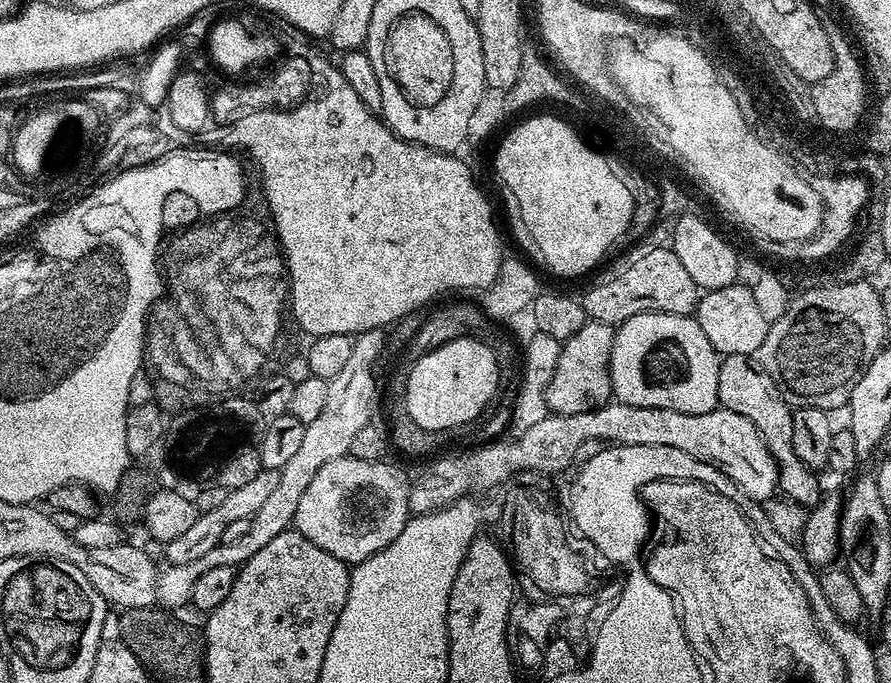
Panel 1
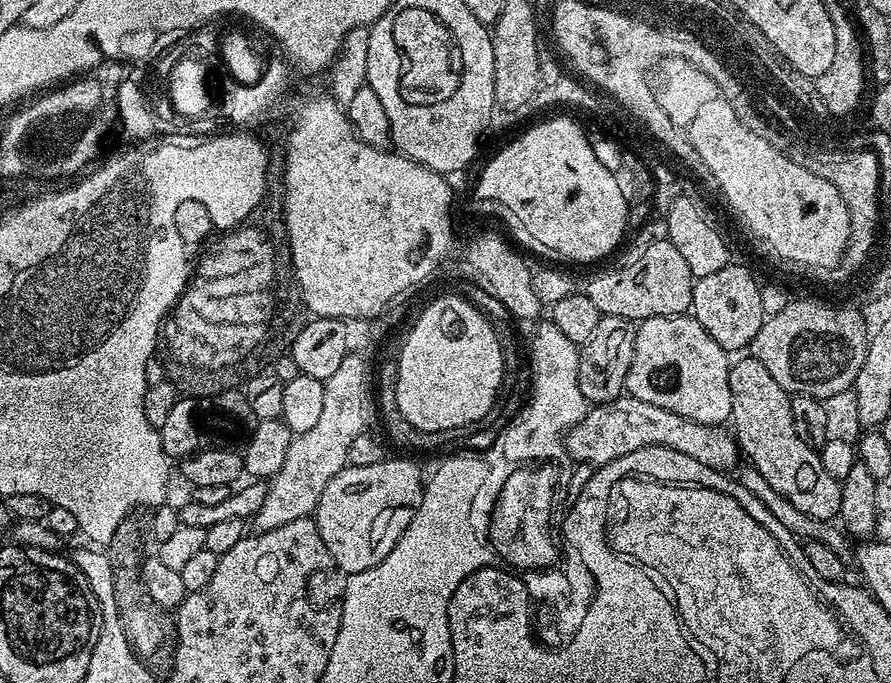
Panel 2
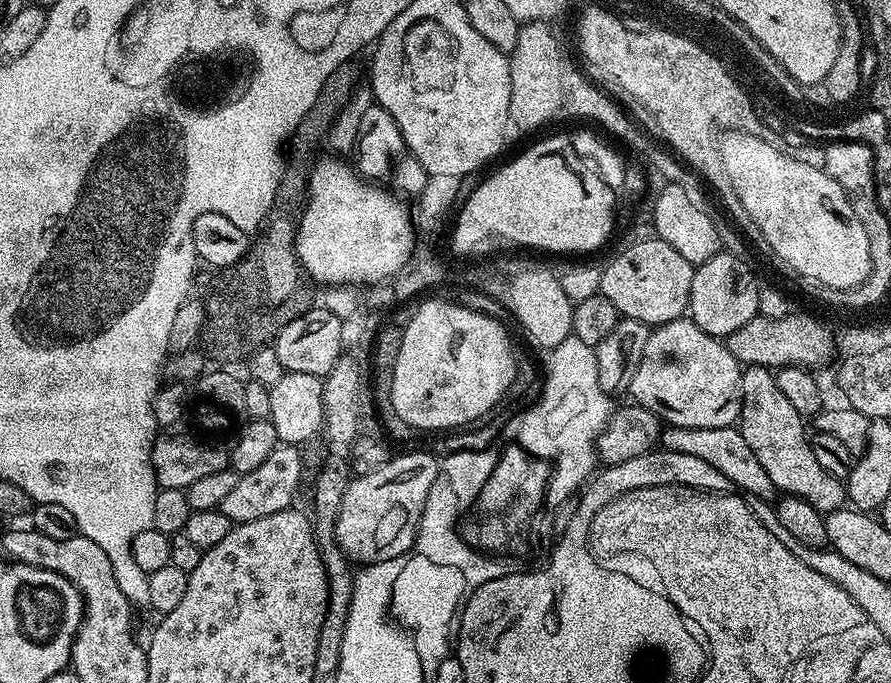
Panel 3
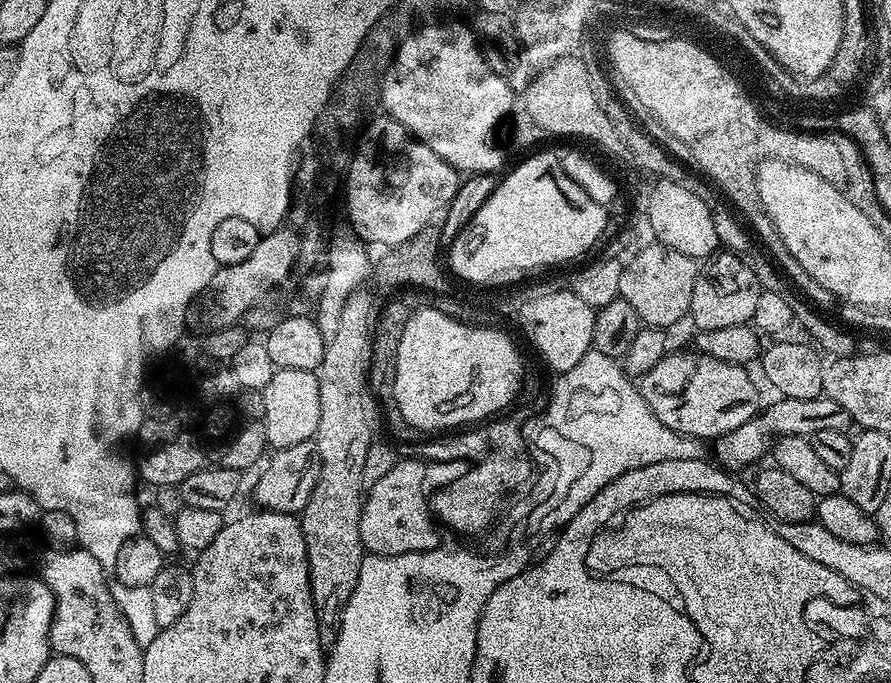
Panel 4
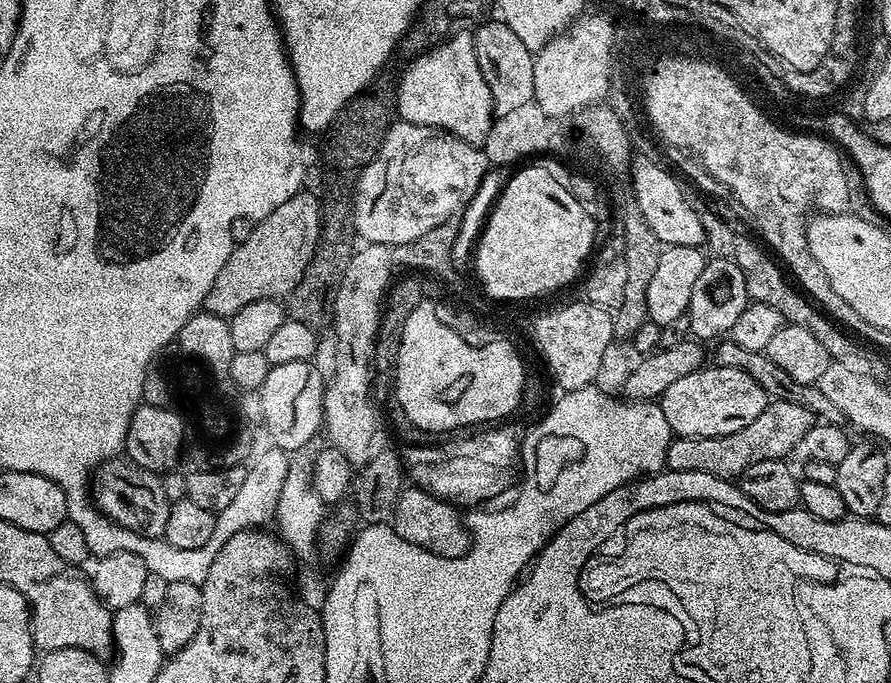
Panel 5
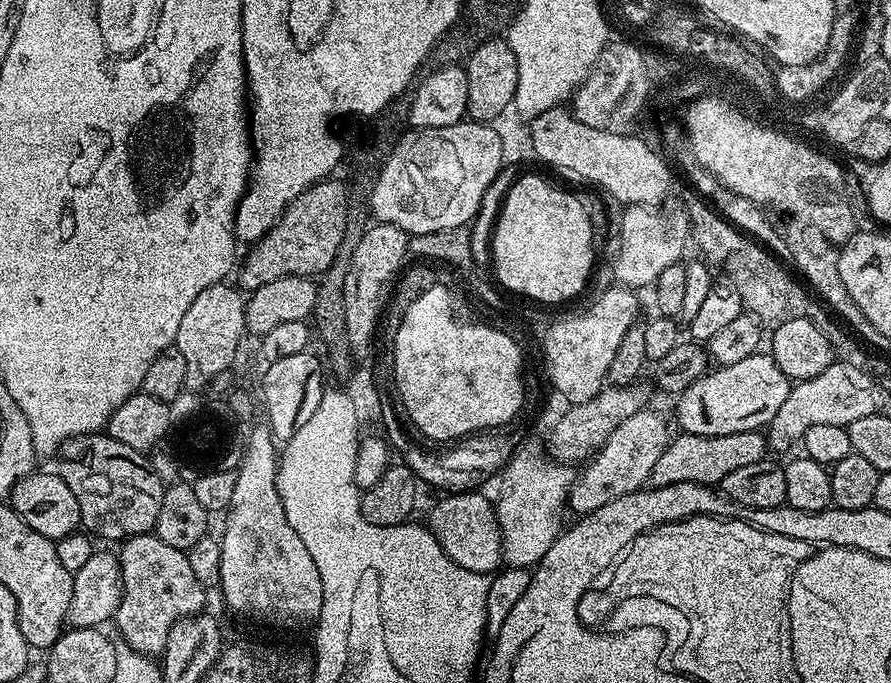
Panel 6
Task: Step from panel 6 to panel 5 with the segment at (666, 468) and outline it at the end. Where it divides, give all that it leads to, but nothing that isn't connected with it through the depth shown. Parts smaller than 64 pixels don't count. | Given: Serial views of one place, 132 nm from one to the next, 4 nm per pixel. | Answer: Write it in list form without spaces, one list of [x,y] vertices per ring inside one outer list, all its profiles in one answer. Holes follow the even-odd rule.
[[[772,400],[742,430],[725,436],[676,436],[666,450],[667,470],[703,470],[706,474],[718,474],[718,478],[735,481],[754,462],[784,460],[792,451],[797,451],[810,426],[814,423],[812,412],[794,402]]]

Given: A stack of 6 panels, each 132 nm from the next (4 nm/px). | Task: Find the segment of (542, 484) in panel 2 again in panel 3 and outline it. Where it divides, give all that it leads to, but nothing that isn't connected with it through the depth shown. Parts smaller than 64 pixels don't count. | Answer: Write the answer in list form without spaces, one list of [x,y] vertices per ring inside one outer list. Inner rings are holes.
[[[512,448],[512,452],[504,456],[504,464],[494,466],[484,486],[484,496],[480,496],[480,504],[472,504],[472,520],[468,520],[468,528],[464,528],[468,540],[472,540],[472,544],[484,544],[484,548],[512,548],[512,536],[520,532],[520,524],[528,520],[528,512],[536,508],[536,502],[545,499],[541,484],[544,484],[544,464],[524,460],[524,452]]]

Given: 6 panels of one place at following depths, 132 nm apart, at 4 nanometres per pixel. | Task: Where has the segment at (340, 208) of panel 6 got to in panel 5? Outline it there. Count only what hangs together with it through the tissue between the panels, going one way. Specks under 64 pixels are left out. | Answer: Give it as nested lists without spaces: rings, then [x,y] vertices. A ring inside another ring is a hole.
[[[301,190],[286,198],[278,210],[270,210],[270,214],[255,221],[250,238],[239,241],[230,258],[226,258],[226,266],[218,270],[218,278],[214,278],[214,286],[210,286],[210,294],[204,299],[203,311],[218,318],[231,318],[250,302],[287,298],[294,286],[302,282],[302,274],[306,273],[319,245],[321,203],[319,195],[311,196],[308,190]]]

